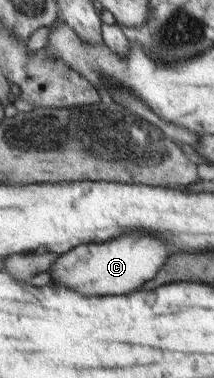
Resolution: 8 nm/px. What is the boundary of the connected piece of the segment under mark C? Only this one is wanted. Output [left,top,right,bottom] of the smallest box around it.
[51,233,167,294]

